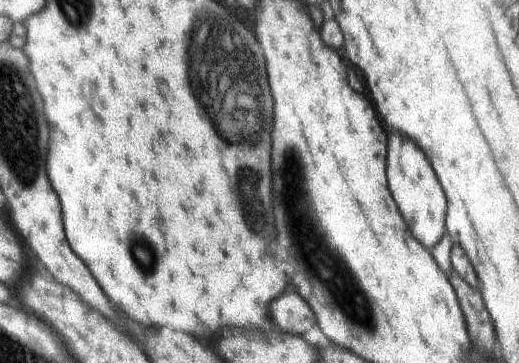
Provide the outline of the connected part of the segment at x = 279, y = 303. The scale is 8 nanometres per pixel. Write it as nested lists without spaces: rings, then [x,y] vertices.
[[[286,288],[279,297],[271,301],[269,319],[277,329],[296,336],[307,333],[315,325],[311,307],[291,288]]]

